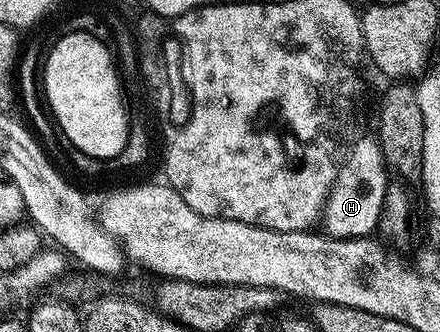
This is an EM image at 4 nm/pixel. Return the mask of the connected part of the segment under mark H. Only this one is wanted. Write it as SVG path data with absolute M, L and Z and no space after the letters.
M356 137L351 144L351 152L347 161L339 169L337 180L331 186L327 202L323 206L321 226L330 238L366 238L376 233L381 216L381 208L385 204L385 192L387 191L387 165L383 159L383 150L379 147L374 137Z

